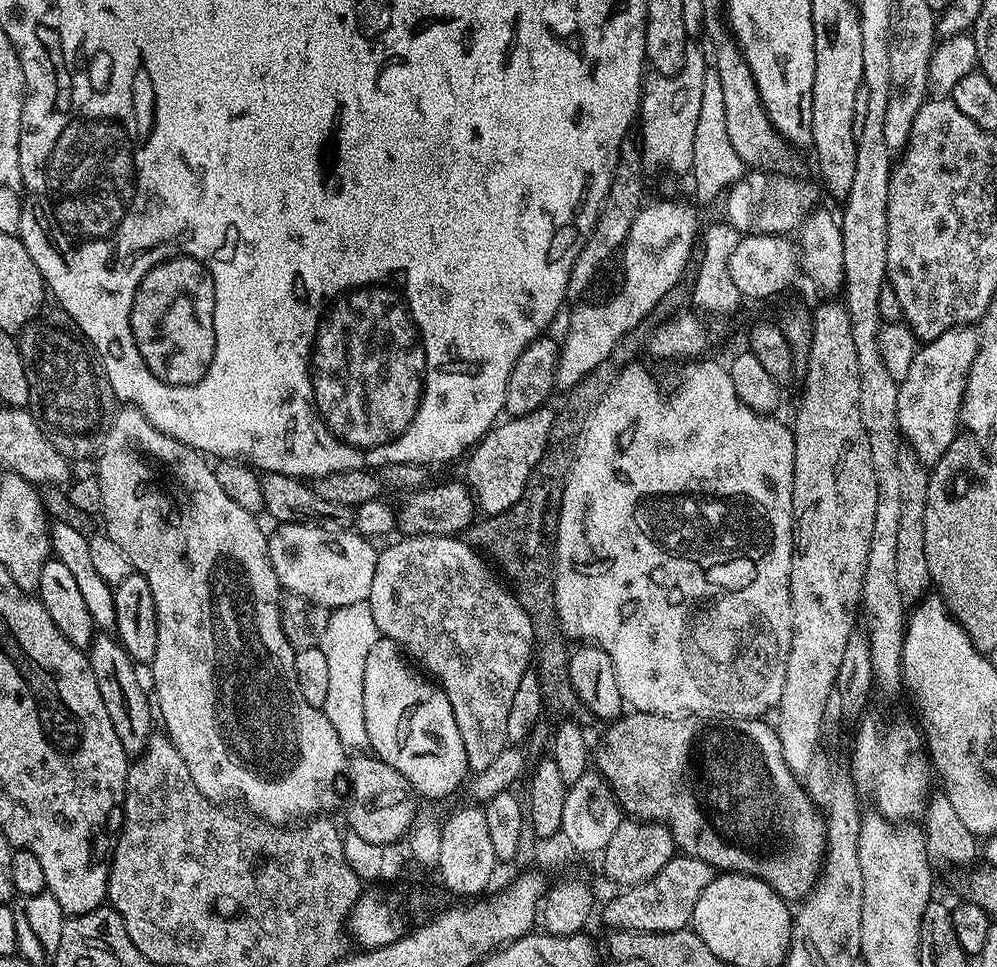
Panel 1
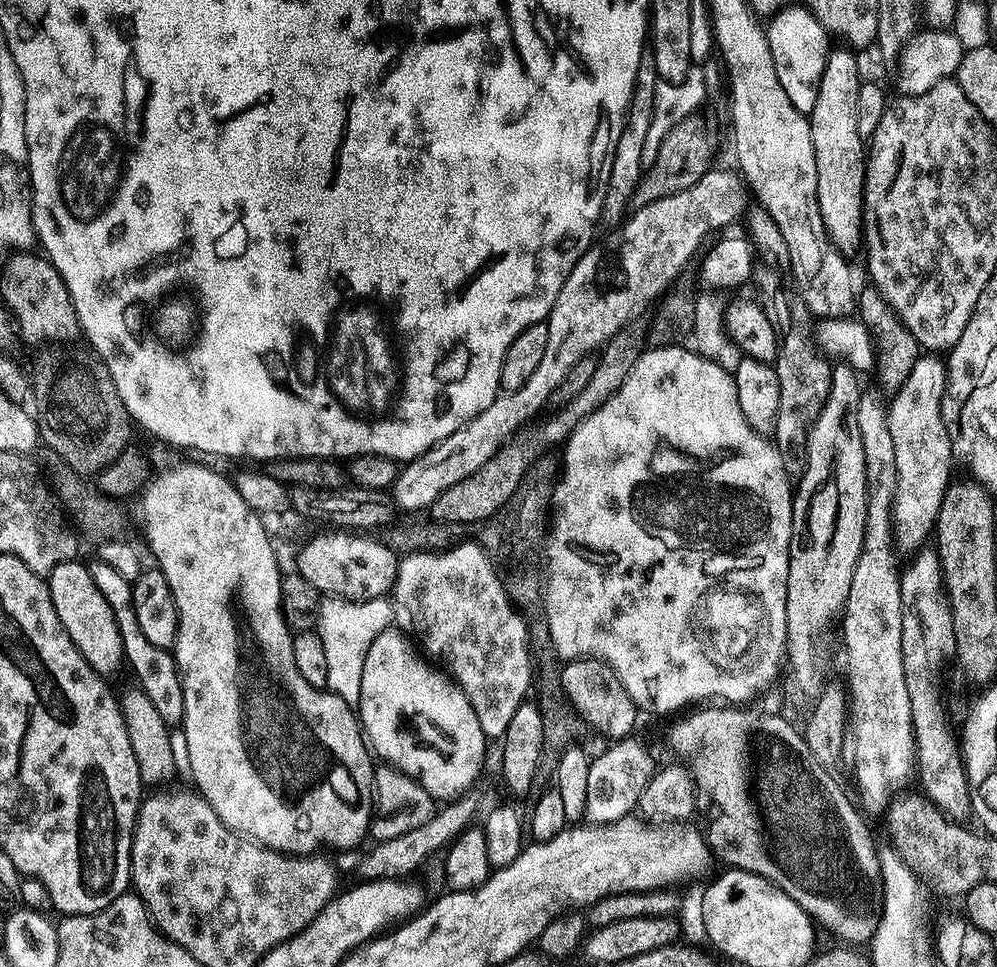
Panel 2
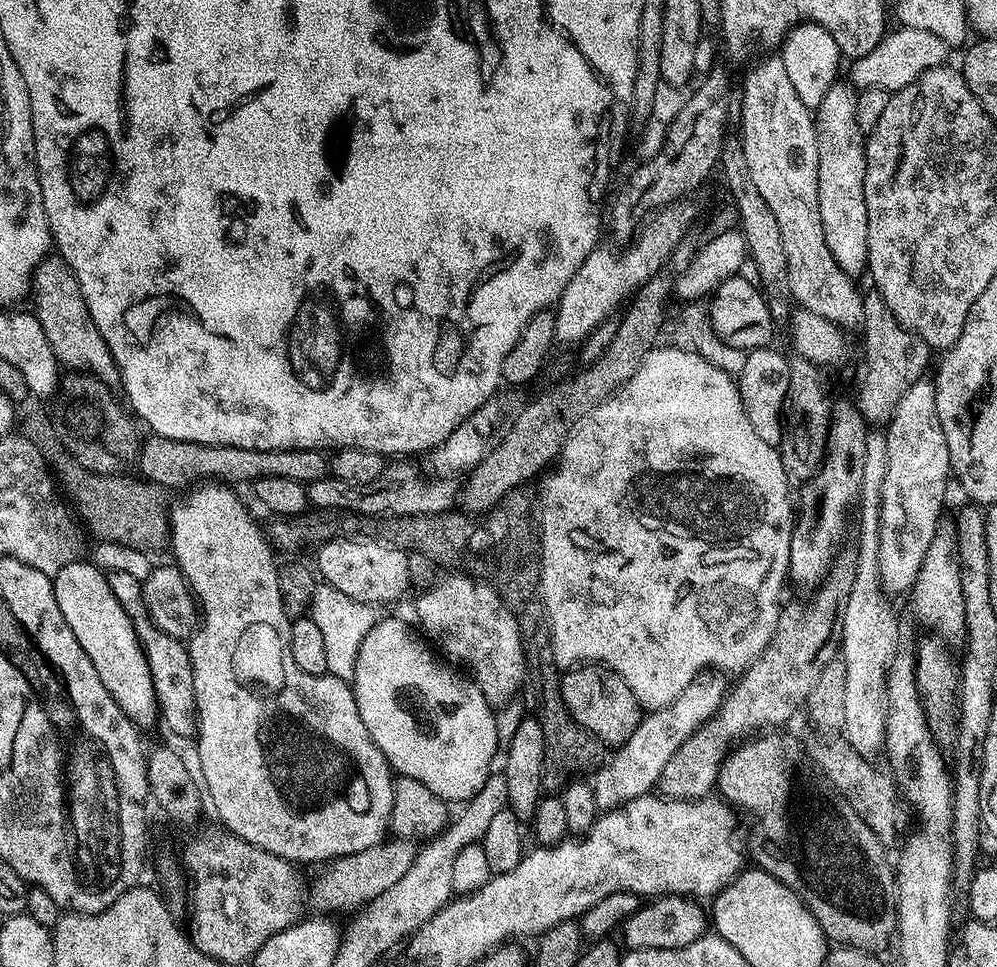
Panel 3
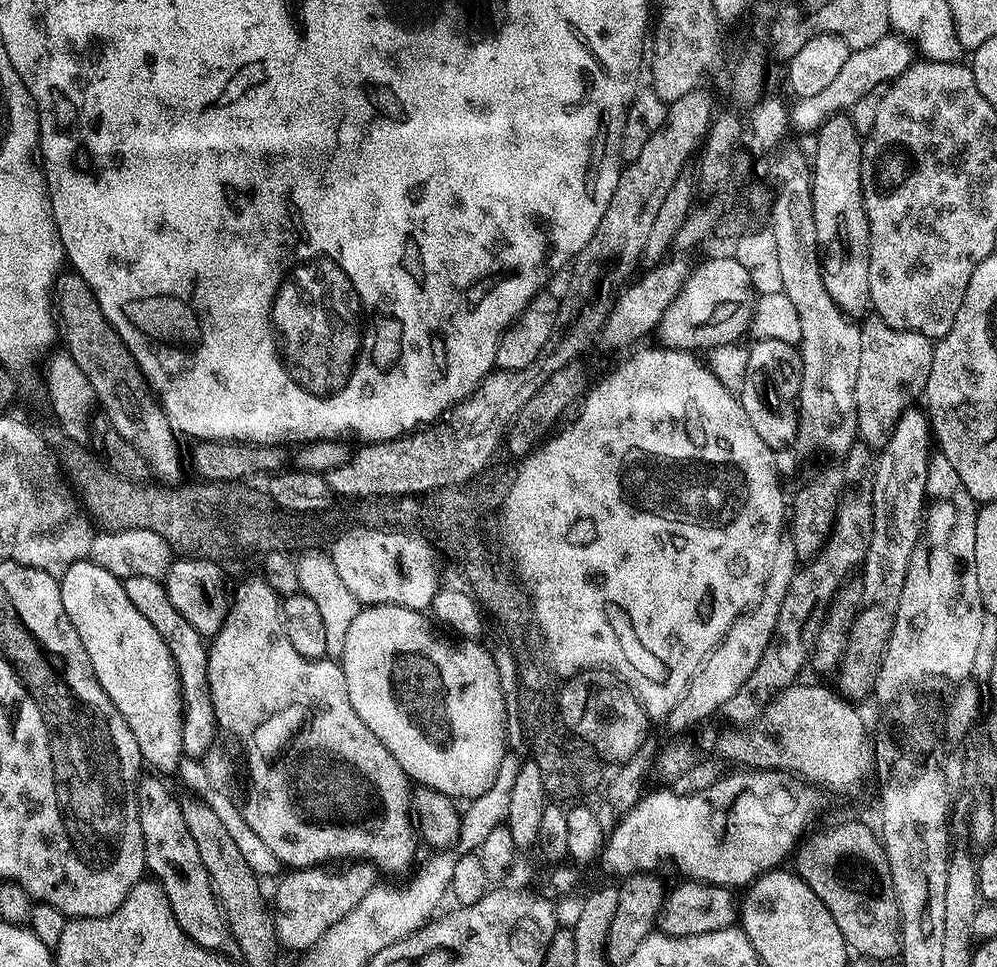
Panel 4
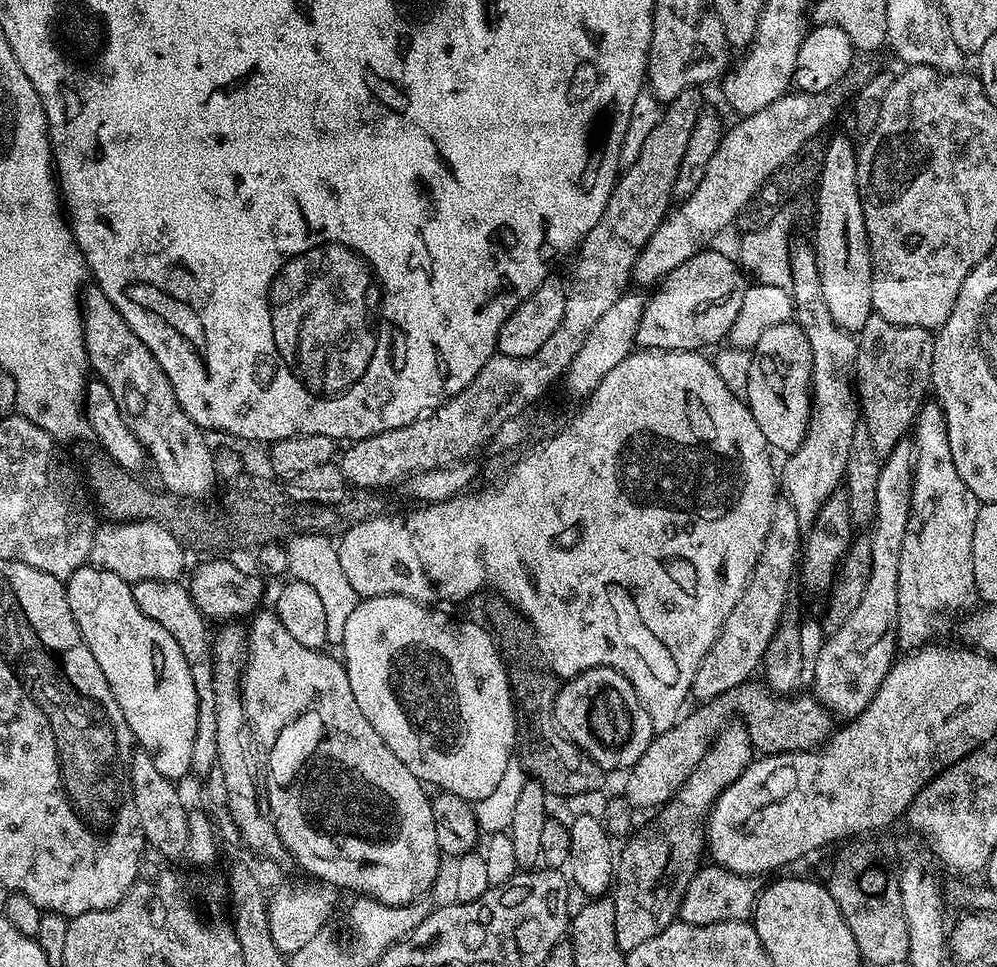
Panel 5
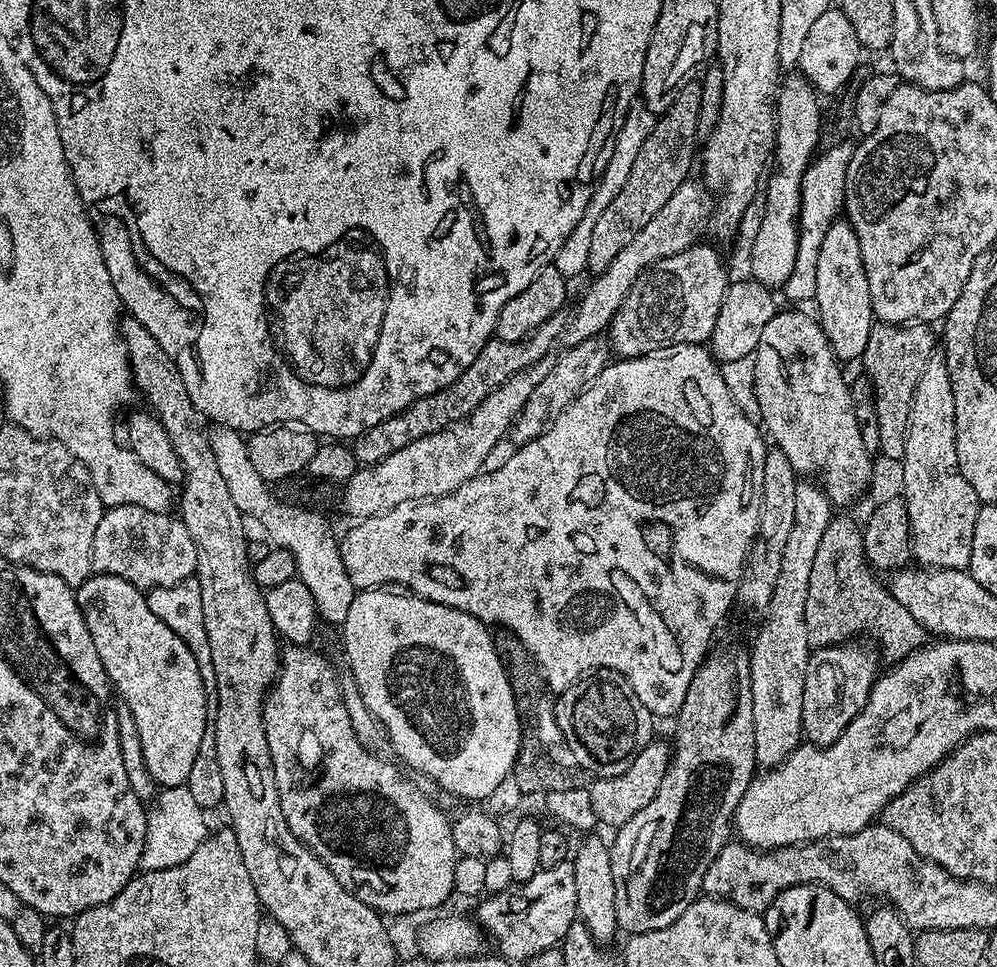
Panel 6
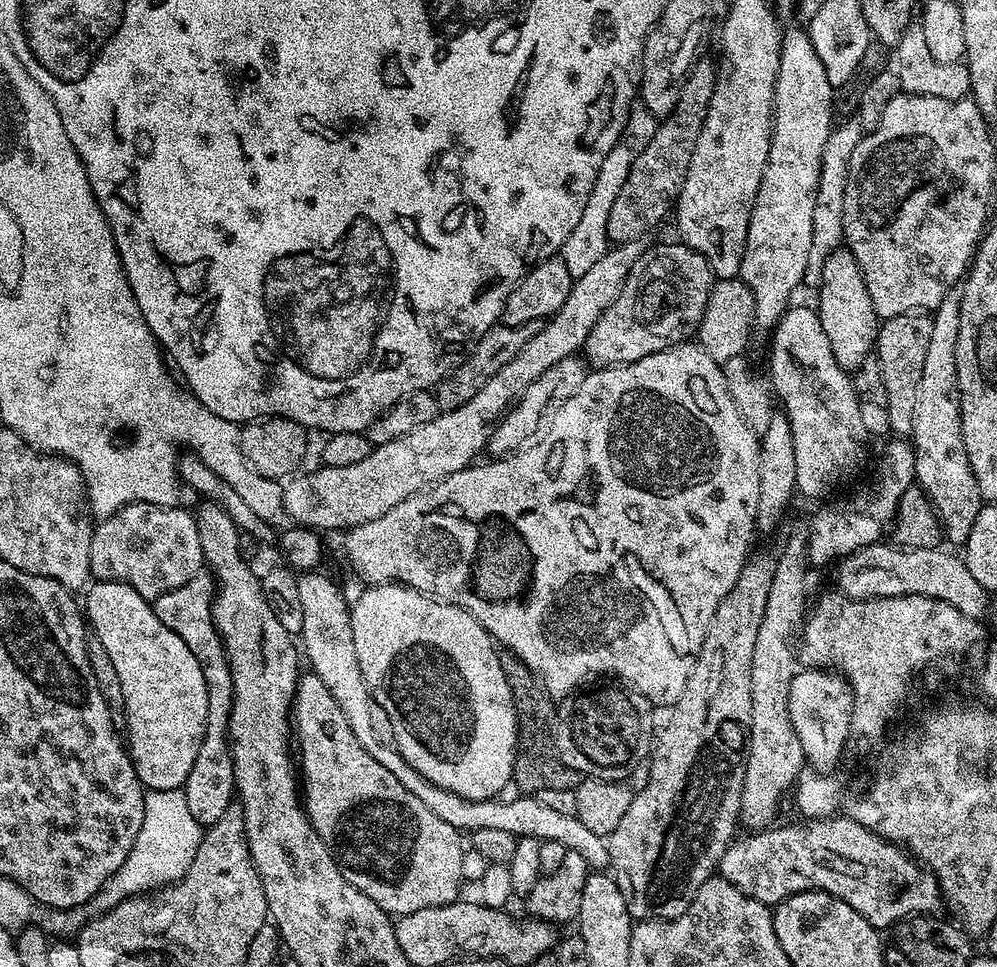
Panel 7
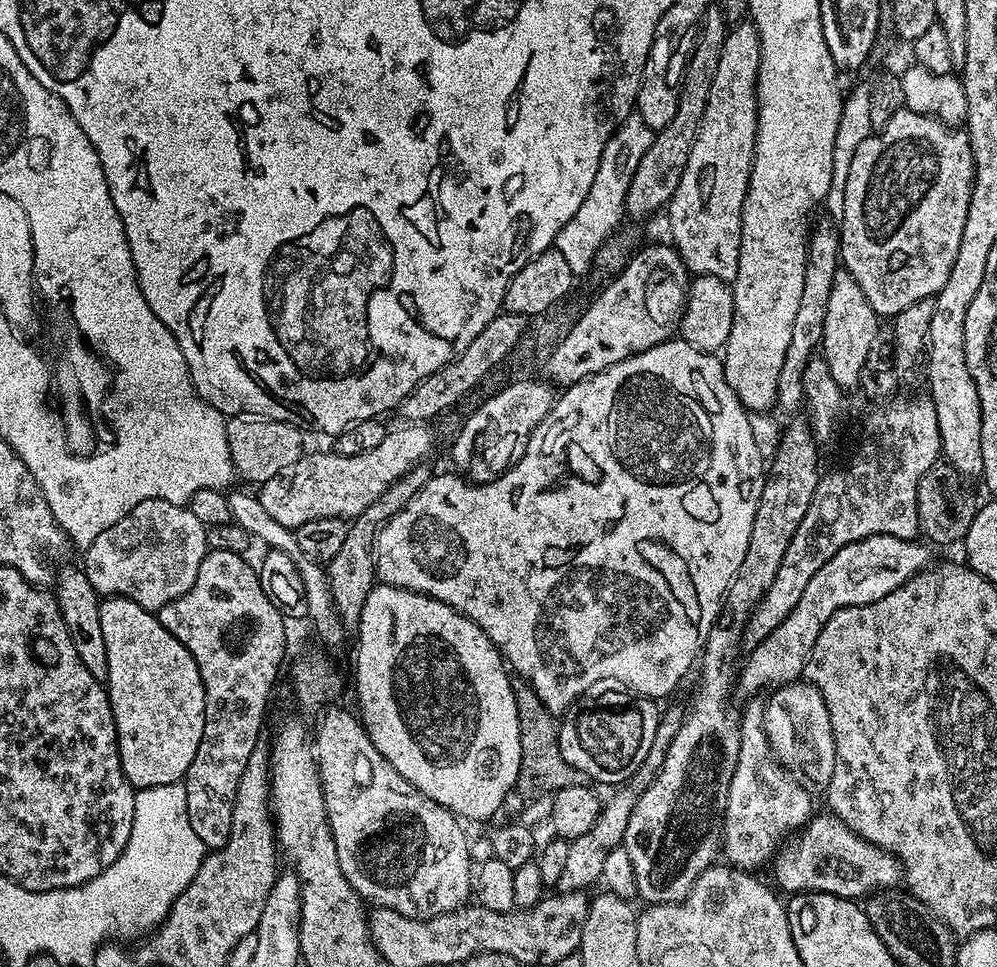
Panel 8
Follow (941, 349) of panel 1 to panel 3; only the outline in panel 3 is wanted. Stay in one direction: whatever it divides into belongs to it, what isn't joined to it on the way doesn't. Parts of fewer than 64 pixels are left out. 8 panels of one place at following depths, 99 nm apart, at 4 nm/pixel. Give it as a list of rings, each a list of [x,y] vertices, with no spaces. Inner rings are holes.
[[[931,379],[914,382],[906,390],[898,410],[886,425],[890,462],[886,462],[886,483],[882,486],[880,525],[878,526],[878,574],[889,597],[911,593],[912,583],[922,570],[922,558],[930,550],[936,527],[942,522],[940,510],[948,492],[952,463],[938,422],[936,386]]]

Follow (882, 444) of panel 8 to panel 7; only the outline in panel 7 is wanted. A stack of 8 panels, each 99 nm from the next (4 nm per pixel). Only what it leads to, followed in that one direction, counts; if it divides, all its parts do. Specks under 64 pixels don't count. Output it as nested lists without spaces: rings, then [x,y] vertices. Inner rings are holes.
[[[892,438],[888,442],[884,448],[884,457],[880,460],[880,477],[877,480],[870,481],[861,492],[817,510],[808,532],[806,560],[809,565],[828,564],[831,560],[836,562],[868,544],[877,543],[883,537],[880,535],[883,534],[884,527],[887,529],[893,523],[899,499],[914,482],[916,454],[907,439]]]

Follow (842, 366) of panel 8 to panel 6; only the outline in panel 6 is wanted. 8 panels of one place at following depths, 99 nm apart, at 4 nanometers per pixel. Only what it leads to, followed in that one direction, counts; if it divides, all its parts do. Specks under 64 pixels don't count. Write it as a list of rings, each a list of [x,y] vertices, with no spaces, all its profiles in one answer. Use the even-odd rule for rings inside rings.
[[[836,219],[826,232],[826,239],[822,241],[822,250],[818,253],[818,290],[814,304],[820,307],[818,321],[836,359],[840,362],[859,361],[866,350],[866,342],[870,342],[874,317],[870,302],[870,282],[866,282],[858,234],[847,219]]]

